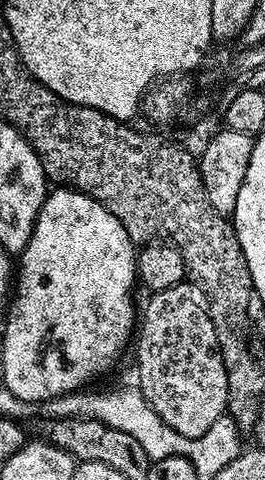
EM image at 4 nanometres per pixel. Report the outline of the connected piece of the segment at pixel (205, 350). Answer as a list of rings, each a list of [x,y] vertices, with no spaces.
[[[185,282],[178,286],[170,286],[166,290],[158,290],[151,293],[147,298],[149,300],[145,302],[144,308],[142,304],[142,311],[138,316],[138,335],[134,340],[134,348],[136,344],[136,372],[140,375],[138,387],[146,398],[146,402],[154,410],[154,414],[158,414],[158,418],[162,418],[162,422],[166,422],[166,426],[170,426],[170,430],[178,430],[178,434],[190,437],[193,440],[204,434],[214,422],[218,422],[220,416],[225,415],[228,411],[228,375],[226,374],[224,359],[220,353],[220,343],[216,337],[216,327],[212,321],[212,315],[208,313],[204,293],[200,291],[195,283]]]

